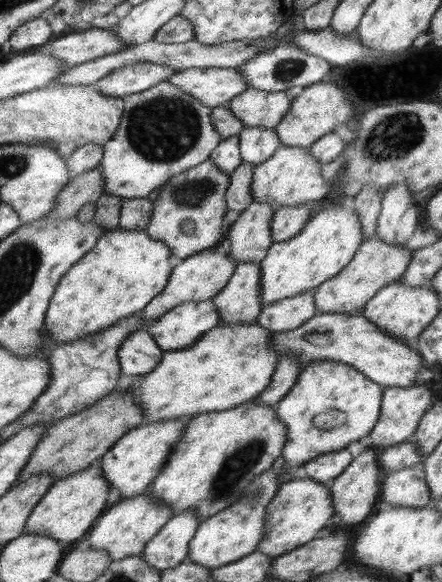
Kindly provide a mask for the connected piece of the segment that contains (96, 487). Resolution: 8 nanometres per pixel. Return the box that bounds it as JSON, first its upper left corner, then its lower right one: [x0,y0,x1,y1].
[23,462,111,545]

